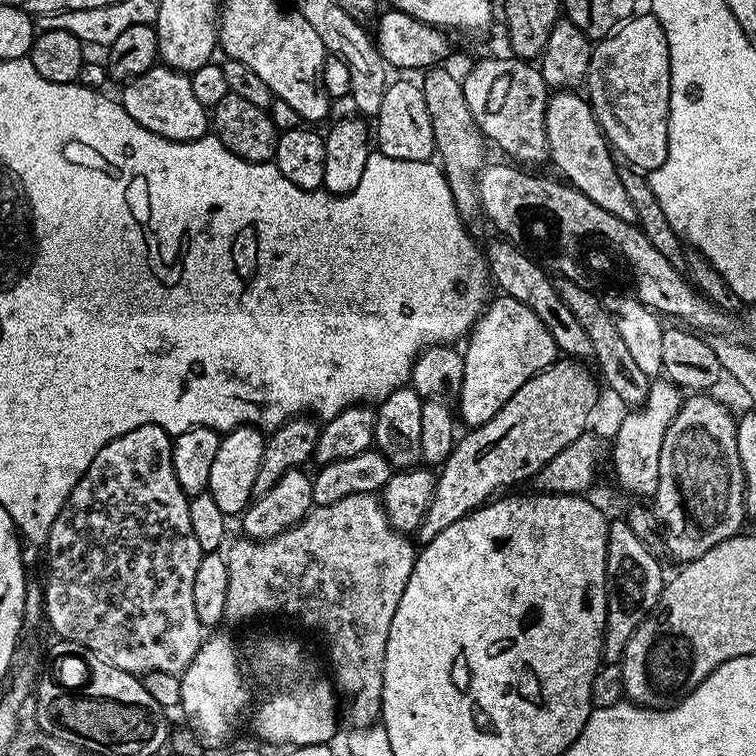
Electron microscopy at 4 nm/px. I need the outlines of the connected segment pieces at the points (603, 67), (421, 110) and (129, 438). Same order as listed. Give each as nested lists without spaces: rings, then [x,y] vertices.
[[[651,14],[633,15],[632,19],[625,20],[611,36],[604,37],[593,47],[592,57],[590,58],[590,66],[588,67],[588,74],[586,77],[586,99],[592,105],[596,120],[600,124],[605,136],[608,138],[609,145],[617,153],[620,152],[625,156],[627,163],[631,167],[647,174],[658,170],[658,166],[662,166],[662,162],[666,162],[666,150],[668,149],[668,115],[670,114],[670,54],[668,53],[668,43],[666,42],[666,34],[662,30],[662,26],[656,20],[656,17]]]
[[[393,79],[385,88],[382,110],[374,118],[374,144],[386,158],[398,158],[402,162],[422,162],[436,156],[430,110],[426,110],[426,98],[415,79]]]
[[[147,424],[138,426],[138,430],[130,430],[130,434],[122,434],[114,438],[90,462],[90,466],[80,475],[74,490],[66,498],[58,518],[54,518],[54,526],[50,526],[50,534],[46,551],[48,551],[48,578],[43,579],[44,613],[46,624],[57,633],[59,639],[78,642],[86,646],[86,650],[94,650],[106,662],[118,666],[118,670],[126,670],[133,674],[145,672],[175,672],[182,674],[186,666],[198,654],[202,643],[202,629],[198,622],[198,614],[194,610],[194,574],[198,574],[198,562],[201,550],[198,538],[194,538],[194,530],[190,527],[190,497],[178,486],[178,478],[174,478],[174,462],[172,461],[173,437],[168,435],[162,426]]]

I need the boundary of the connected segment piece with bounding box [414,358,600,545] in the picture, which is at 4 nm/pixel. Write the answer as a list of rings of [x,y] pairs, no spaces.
[[[576,358],[557,359],[537,376],[531,376],[504,403],[502,410],[490,418],[490,422],[465,431],[465,436],[463,433],[457,439],[446,462],[439,465],[430,510],[426,510],[426,518],[414,533],[421,545],[429,544],[435,536],[442,534],[442,530],[446,530],[446,526],[489,503],[501,491],[500,487],[508,490],[511,484],[531,481],[546,462],[554,458],[554,454],[566,450],[570,442],[585,435],[587,428],[584,427],[596,408],[600,392],[596,389],[597,377],[593,369],[584,364],[587,363]]]

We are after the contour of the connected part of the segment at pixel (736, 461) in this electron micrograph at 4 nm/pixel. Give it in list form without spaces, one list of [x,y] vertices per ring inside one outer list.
[[[692,394],[681,403],[678,414],[664,435],[662,442],[662,462],[658,462],[658,490],[654,497],[654,511],[656,518],[660,522],[662,529],[662,544],[674,559],[679,562],[687,562],[698,558],[702,554],[706,554],[706,550],[710,550],[714,546],[718,546],[718,542],[722,542],[726,538],[737,535],[741,531],[740,528],[746,521],[746,509],[744,507],[744,471],[742,470],[742,460],[738,458],[738,438],[736,437],[736,422],[737,417],[731,416],[728,413],[728,408],[724,404],[719,404],[718,401],[712,397],[712,394]]]

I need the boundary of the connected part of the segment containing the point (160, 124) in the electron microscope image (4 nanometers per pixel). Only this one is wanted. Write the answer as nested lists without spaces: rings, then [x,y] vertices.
[[[157,66],[127,81],[123,88],[124,93],[118,96],[119,103],[124,105],[126,114],[130,114],[138,126],[146,126],[146,130],[178,142],[190,142],[209,135],[210,112],[198,102],[191,75]]]

